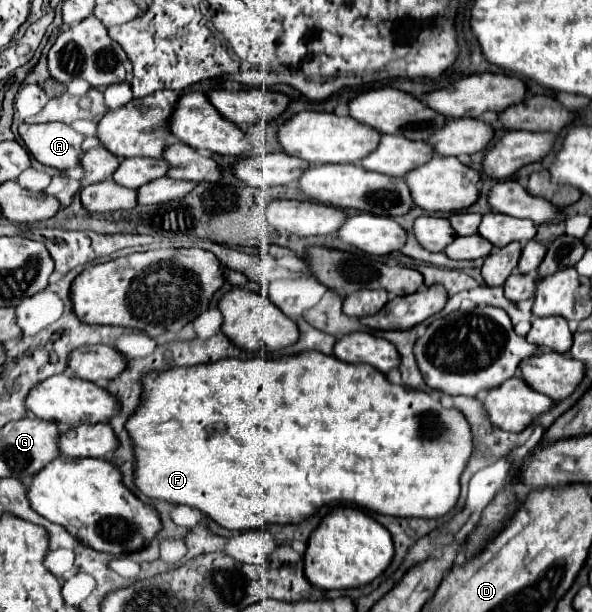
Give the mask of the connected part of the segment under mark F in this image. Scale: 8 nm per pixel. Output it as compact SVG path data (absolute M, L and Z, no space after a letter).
M306 351L302 355L282 355L278 359L252 357L252 359L220 359L194 367L174 367L166 371L148 371L142 377L142 399L138 409L128 417L126 431L134 445L134 483L150 499L180 503L200 509L208 519L230 531L262 529L272 523L300 523L318 511L322 505L352 503L370 513L384 513L394 517L440 517L454 509L460 495L460 475L472 453L472 433L464 415L450 407L442 407L440 399L430 393L392 385L378 369L370 365L350 365L332 355L318 355Z

